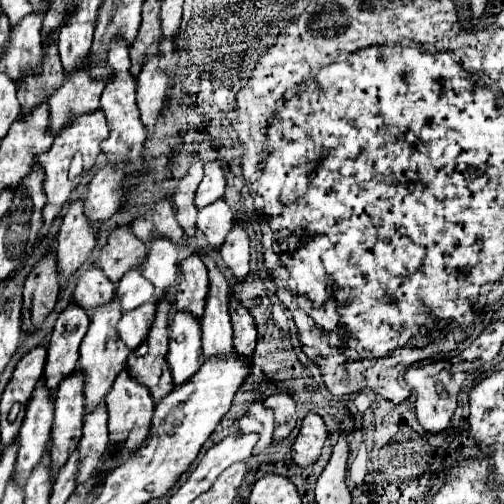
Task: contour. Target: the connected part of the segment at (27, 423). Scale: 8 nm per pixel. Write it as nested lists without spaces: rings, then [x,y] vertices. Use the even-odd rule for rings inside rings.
[[[46,379],[36,383],[30,403],[26,405],[26,417],[20,427],[20,451],[16,461],[18,483],[26,483],[30,471],[40,461],[50,441],[50,427],[54,421],[54,393],[46,387]]]

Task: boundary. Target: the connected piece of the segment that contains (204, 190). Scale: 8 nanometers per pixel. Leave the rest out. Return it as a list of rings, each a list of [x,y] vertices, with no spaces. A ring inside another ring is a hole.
[[[210,161],[204,165],[204,179],[198,185],[196,191],[196,207],[204,207],[216,199],[220,199],[224,195],[224,187],[226,187],[226,179],[224,179],[224,169],[222,169],[222,161]]]

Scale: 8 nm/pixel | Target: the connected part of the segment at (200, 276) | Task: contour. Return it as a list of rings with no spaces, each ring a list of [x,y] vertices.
[[[188,255],[178,263],[180,283],[176,291],[176,309],[190,311],[196,317],[204,313],[204,299],[208,295],[208,269],[198,255]]]

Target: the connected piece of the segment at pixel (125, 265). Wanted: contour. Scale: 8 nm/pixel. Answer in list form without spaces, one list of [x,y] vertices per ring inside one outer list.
[[[114,227],[108,235],[106,245],[100,251],[98,267],[104,271],[104,275],[118,283],[122,275],[138,267],[146,257],[146,245],[130,231],[130,227]]]

